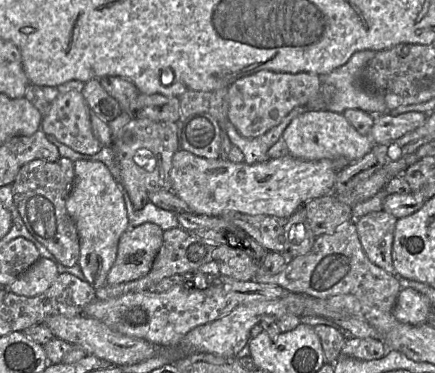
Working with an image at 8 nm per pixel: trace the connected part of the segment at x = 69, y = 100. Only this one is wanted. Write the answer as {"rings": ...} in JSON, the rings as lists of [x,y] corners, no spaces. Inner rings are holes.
{"rings":[[[59,92],[51,101],[49,113],[43,117],[40,129],[76,152],[93,155],[103,145],[93,133],[90,113],[81,92]]]}

